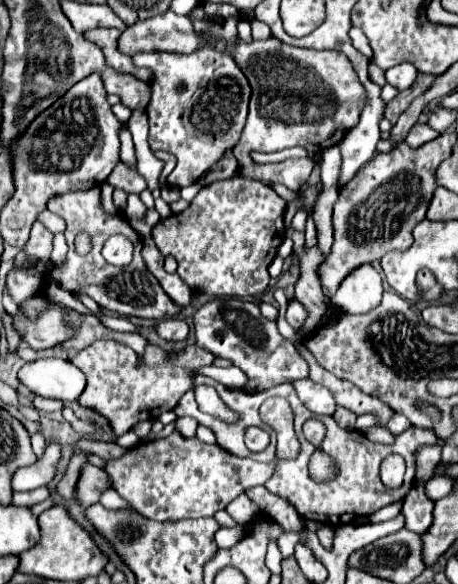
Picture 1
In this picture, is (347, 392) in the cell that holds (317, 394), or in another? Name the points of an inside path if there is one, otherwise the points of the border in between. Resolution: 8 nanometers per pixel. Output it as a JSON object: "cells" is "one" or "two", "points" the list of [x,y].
{"cells":"two","points":[[308,378],[311,378],[315,383],[318,383],[319,385],[323,385],[323,387],[326,387],[333,394],[333,397],[336,401],[336,406]]}

